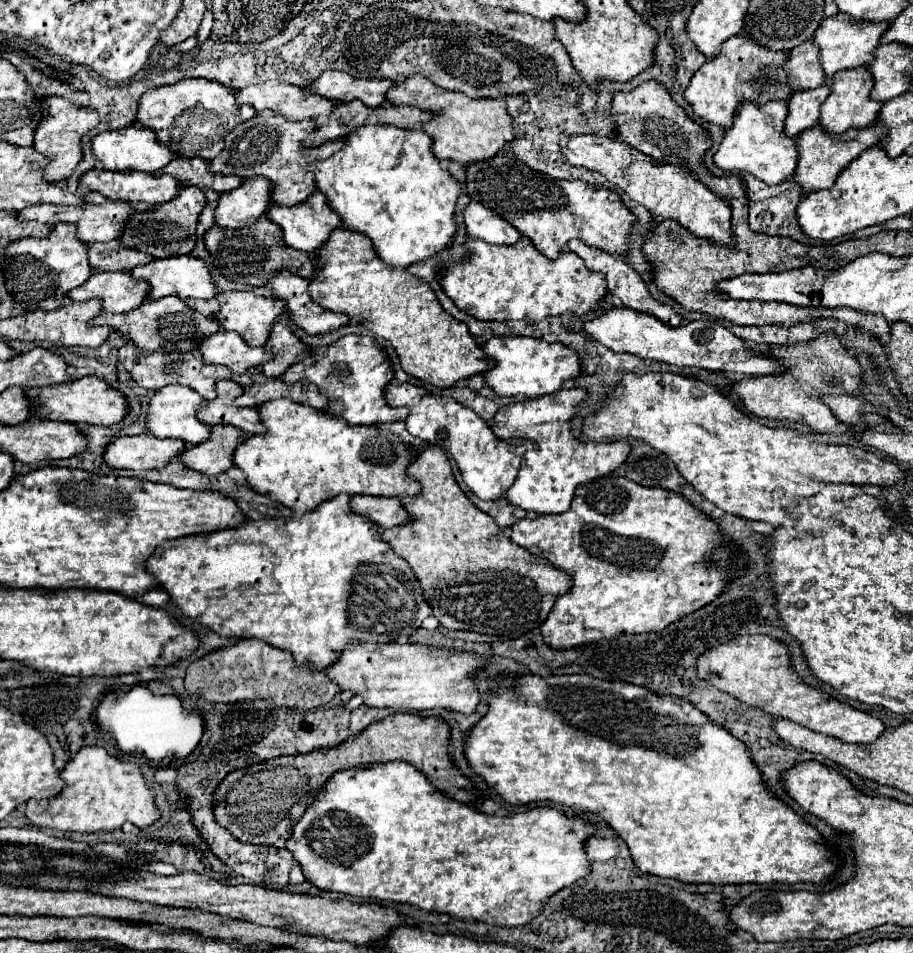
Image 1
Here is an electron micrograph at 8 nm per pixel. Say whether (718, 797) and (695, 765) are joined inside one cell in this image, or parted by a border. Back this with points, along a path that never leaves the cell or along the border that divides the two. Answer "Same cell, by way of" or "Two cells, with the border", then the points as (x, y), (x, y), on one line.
Same cell, by way of (709, 774)

